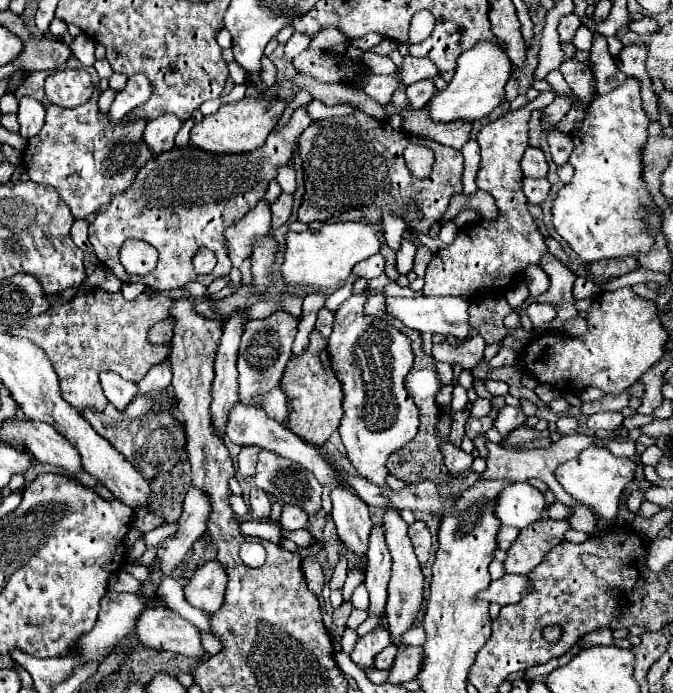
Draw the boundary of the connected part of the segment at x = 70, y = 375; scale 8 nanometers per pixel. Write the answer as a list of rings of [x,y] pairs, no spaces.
[[[82,287],[64,305],[52,305],[50,313],[28,319],[14,335],[28,337],[50,357],[54,371],[60,377],[64,401],[78,411],[86,407],[102,411],[108,400],[100,395],[100,371],[116,371],[130,381],[140,381],[150,367],[168,359],[170,345],[150,343],[148,331],[156,323],[168,319],[170,305],[172,299],[162,293],[142,293],[136,299],[126,301],[120,291],[108,293],[96,287]]]

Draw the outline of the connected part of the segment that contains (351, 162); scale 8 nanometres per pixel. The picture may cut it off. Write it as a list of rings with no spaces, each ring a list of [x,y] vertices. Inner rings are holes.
[[[362,111],[310,123],[298,137],[298,151],[304,163],[306,181],[306,193],[298,209],[298,221],[302,223],[326,221],[344,211],[372,203],[380,209],[386,207],[390,211],[402,211],[410,201],[416,201],[424,219],[418,221],[414,213],[408,213],[408,227],[416,229],[420,235],[428,235],[430,227],[440,223],[448,211],[450,197],[462,193],[464,157],[460,149],[450,149],[432,139],[392,129],[386,121],[378,121]],[[408,143],[424,145],[434,151],[436,161],[430,177],[418,179],[408,171],[402,155]]]

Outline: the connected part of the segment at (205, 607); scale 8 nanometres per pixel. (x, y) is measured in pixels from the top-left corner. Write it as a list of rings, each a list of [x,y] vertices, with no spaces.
[[[218,561],[202,563],[196,569],[194,577],[186,583],[184,597],[192,607],[214,615],[224,603],[226,581],[226,573]]]

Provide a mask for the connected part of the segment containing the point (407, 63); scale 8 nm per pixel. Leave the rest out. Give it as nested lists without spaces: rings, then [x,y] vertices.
[[[404,57],[400,73],[402,73],[404,87],[408,87],[418,79],[434,79],[438,75],[438,67],[424,57]]]

